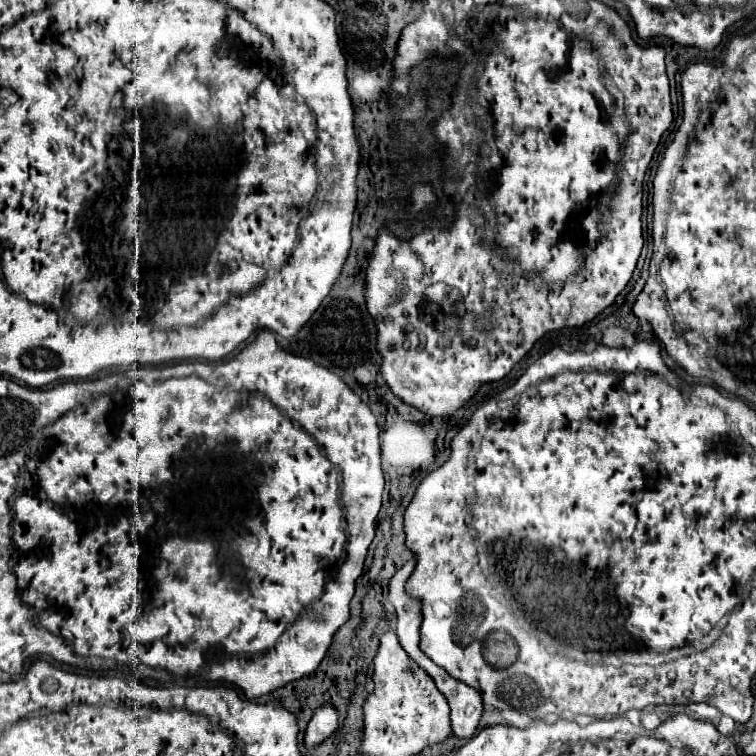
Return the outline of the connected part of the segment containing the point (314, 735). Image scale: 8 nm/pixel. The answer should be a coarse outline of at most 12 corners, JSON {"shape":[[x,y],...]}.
{"shape":[[321,705],[305,731],[305,745],[319,745],[335,729],[339,713]]}

